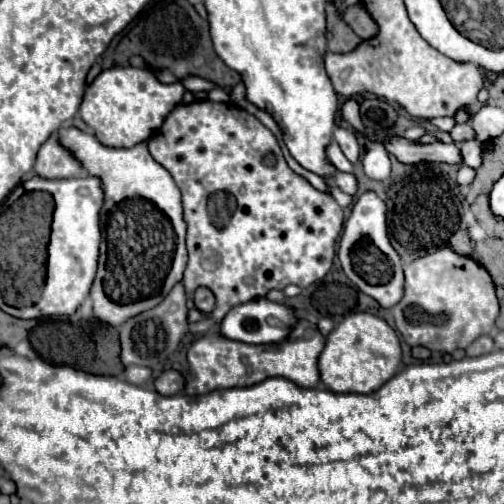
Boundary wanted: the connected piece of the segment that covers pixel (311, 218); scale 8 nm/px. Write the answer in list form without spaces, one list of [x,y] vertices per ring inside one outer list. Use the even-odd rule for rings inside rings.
[[[199,100],[199,102],[191,102],[191,104],[179,104],[171,110],[171,114],[165,118],[163,126],[153,134],[153,138],[147,142],[147,148],[153,156],[155,162],[159,162],[175,180],[175,184],[179,186],[181,190],[181,196],[183,196],[183,218],[185,218],[185,224],[187,224],[187,252],[189,252],[189,264],[185,268],[185,276],[183,276],[183,284],[185,284],[185,290],[191,294],[195,288],[199,286],[205,286],[209,290],[213,290],[215,298],[217,298],[217,306],[213,310],[213,318],[219,320],[237,304],[243,304],[243,302],[249,302],[249,300],[255,300],[255,298],[263,298],[269,290],[277,288],[277,290],[283,290],[285,286],[289,284],[297,284],[301,288],[307,288],[309,284],[321,280],[329,270],[331,270],[331,264],[333,264],[333,256],[335,256],[335,242],[341,234],[341,228],[343,228],[343,210],[341,206],[335,202],[335,198],[327,192],[319,192],[315,190],[307,180],[303,180],[301,176],[297,176],[285,162],[283,158],[283,152],[281,152],[281,146],[277,142],[277,138],[273,136],[273,132],[269,128],[265,128],[253,114],[249,114],[247,110],[243,108],[237,108],[237,104],[223,104],[223,102],[211,102],[211,100]],[[267,154],[273,154],[275,156],[275,166],[265,166],[263,164],[263,158]],[[215,192],[227,192],[227,194],[233,194],[235,196],[235,202],[237,202],[237,208],[235,212],[229,216],[229,220],[217,228],[211,220],[211,214],[207,210],[207,202],[209,202],[209,196],[215,194]]]

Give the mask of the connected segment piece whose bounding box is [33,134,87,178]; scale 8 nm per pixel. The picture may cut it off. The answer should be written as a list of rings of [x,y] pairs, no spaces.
[[[57,134],[41,146],[33,170],[43,178],[77,178],[87,174],[83,166],[79,166],[79,160],[59,144]]]

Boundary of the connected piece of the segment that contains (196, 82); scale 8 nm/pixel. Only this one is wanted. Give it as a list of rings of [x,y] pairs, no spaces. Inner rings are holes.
[[[188,76],[181,81],[186,90],[196,93],[199,91],[209,91],[211,88],[215,87],[215,84],[209,82],[205,79],[196,77],[196,76]]]

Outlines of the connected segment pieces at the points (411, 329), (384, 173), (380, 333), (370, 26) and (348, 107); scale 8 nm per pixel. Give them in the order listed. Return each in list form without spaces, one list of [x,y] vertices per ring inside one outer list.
[[[445,246],[405,266],[403,298],[391,312],[397,330],[409,346],[425,346],[451,354],[457,348],[465,350],[475,338],[493,332],[499,302],[491,274],[473,258],[461,256]]]
[[[371,142],[363,154],[363,168],[365,174],[373,180],[385,180],[391,172],[391,160],[389,152],[383,142]]]
[[[357,312],[347,316],[327,336],[325,350],[319,356],[321,382],[333,392],[345,394],[371,394],[393,378],[401,364],[401,344],[395,330],[379,316]]]
[[[353,4],[345,10],[345,16],[343,20],[351,26],[351,30],[363,38],[363,40],[369,40],[377,34],[377,24],[373,22],[373,18],[367,14],[367,10],[361,6],[361,4]]]
[[[347,100],[341,108],[341,116],[343,120],[355,130],[355,132],[363,132],[363,124],[361,124],[361,118],[359,118],[359,104],[355,100]]]

